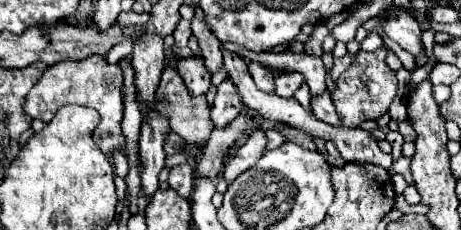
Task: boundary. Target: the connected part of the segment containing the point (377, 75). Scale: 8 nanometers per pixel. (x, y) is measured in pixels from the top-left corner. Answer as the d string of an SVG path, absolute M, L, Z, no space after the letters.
M379 47L373 53L359 51L353 65L337 79L337 89L333 91L331 99L337 109L337 115L345 127L359 127L367 119L379 119L383 113L387 113L393 97L397 95L397 79L395 71L389 69L385 63L387 49Z

